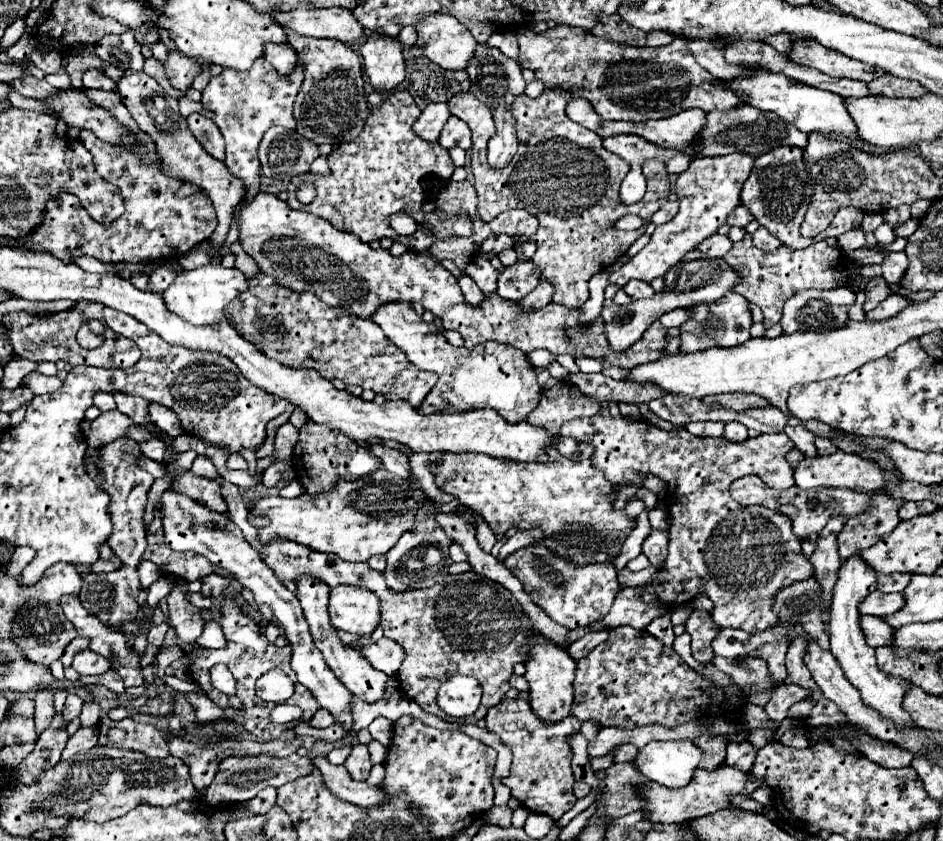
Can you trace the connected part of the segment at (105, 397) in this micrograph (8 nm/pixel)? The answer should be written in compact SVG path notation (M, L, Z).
M96 393L93 397L93 403L101 412L107 412L116 409L116 403L112 394L110 393Z

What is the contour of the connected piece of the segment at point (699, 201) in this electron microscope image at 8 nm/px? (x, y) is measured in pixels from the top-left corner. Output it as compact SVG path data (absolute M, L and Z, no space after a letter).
M730 153L724 157L712 157L712 159L696 157L690 163L690 167L676 179L676 195L680 203L678 215L666 225L658 225L650 237L650 243L618 271L612 271L608 281L612 285L624 287L632 279L650 283L656 277L664 277L674 263L678 263L688 251L696 249L700 241L716 233L718 227L726 223L728 215L736 209L736 205L740 205L740 189L748 179L750 169L752 169L752 157L744 153Z

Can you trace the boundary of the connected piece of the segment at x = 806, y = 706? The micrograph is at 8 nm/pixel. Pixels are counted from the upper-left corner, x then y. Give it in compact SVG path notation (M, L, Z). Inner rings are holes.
M798 701L790 707L790 717L796 717L796 719L802 719L804 715L808 715L808 711L812 709L812 703L810 701Z

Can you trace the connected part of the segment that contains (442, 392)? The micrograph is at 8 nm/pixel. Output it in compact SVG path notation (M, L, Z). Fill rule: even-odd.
M398 301L396 303L384 303L382 307L378 307L372 315L372 321L376 325L380 325L382 331L386 333L386 337L406 353L410 363L414 363L418 369L440 373L440 381L436 383L436 387L428 393L428 397L420 405L422 415L430 415L436 411L462 413L462 409L478 409L480 407L480 409L494 409L502 417L513 417L513 423L517 423L526 420L528 415L534 411L536 403L540 401L542 387L536 383L536 371L528 363L528 357L522 351L516 351L514 347L504 347L504 344L492 340L480 343L474 349L452 347L446 341L440 327L436 327L434 323L424 323L422 317L412 309L412 305L398 303Z

